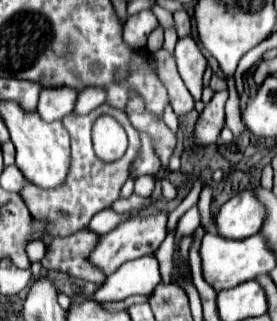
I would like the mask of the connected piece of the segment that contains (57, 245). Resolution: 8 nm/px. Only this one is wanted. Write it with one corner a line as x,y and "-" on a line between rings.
86,228
66,238
52,238
48,242
48,252
40,264
46,270
60,270
80,280
104,284
106,276
100,272
100,268
92,268
92,264
84,260
84,256
96,248
96,240
100,240
100,236

